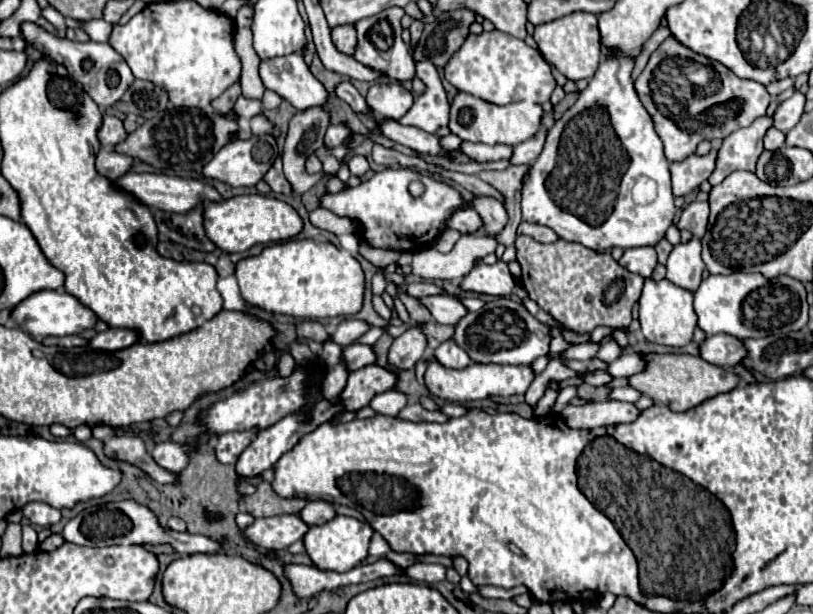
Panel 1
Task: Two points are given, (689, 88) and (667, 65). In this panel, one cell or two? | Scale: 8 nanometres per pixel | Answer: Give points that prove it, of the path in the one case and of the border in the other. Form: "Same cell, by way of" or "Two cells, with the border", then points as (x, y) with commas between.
Same cell, by way of (675, 79)

